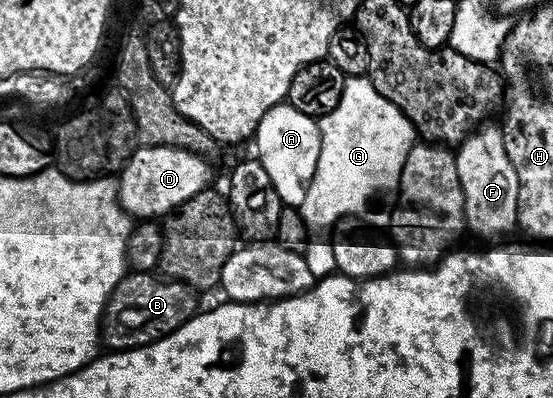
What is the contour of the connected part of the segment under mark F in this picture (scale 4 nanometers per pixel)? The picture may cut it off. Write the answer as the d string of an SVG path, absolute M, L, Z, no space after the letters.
M498 123L483 124L476 132L468 131L464 135L461 143L458 145L455 152L455 178L459 182L459 188L463 191L463 214L465 217L465 224L468 229L472 228L479 236L499 236L502 232L507 232L512 227L513 229L519 222L519 179L517 178L517 170L513 166L513 162L507 153L507 143L503 141L503 130Z

